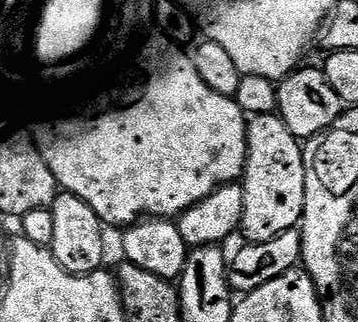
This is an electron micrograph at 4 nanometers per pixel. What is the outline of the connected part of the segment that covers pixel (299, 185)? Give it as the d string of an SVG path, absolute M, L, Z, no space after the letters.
M276 114L263 115L252 120L249 129L249 162L245 166L243 186L245 189L245 213L241 219L240 230L250 244L269 243L288 231L300 228L305 217L305 198L310 168L307 166L307 155L301 152L302 140L296 139L287 129L284 118Z

